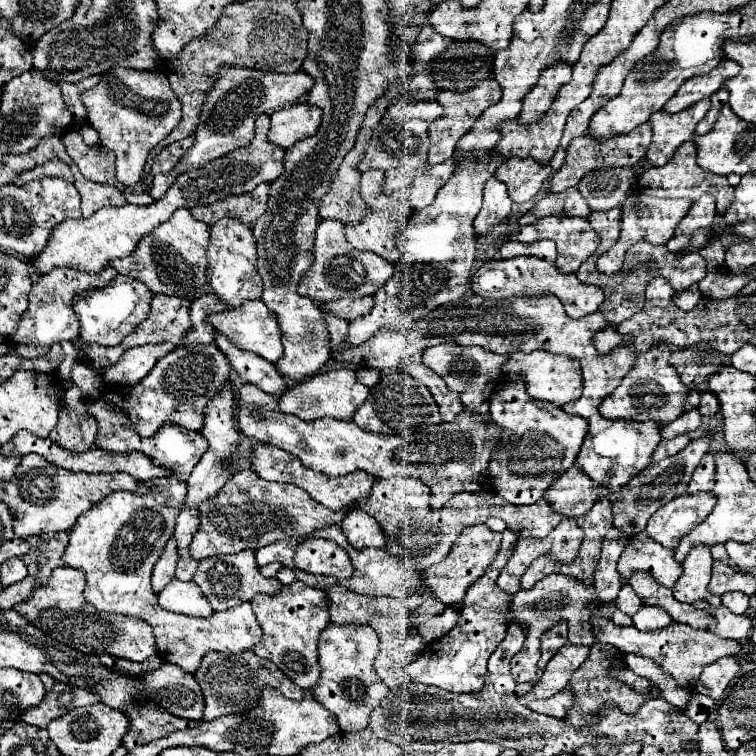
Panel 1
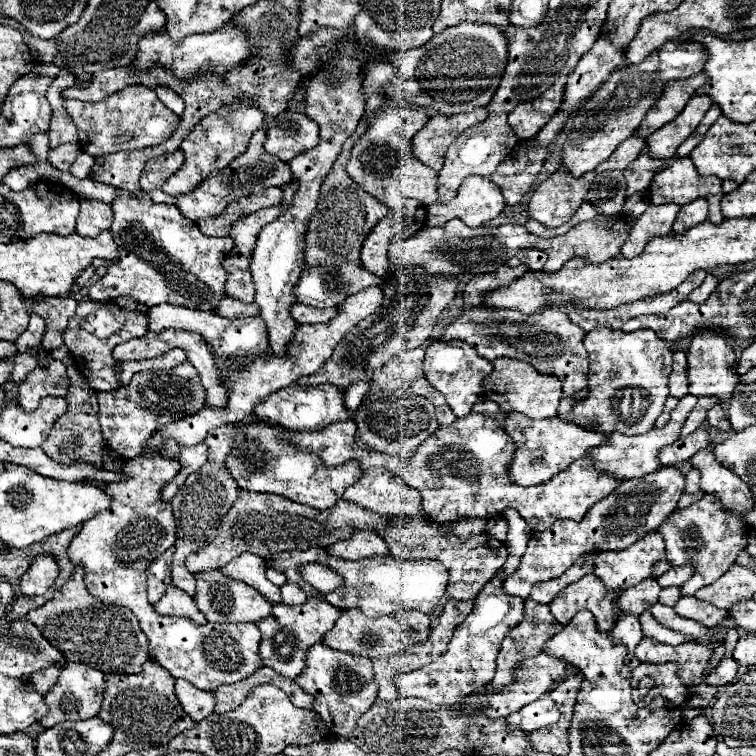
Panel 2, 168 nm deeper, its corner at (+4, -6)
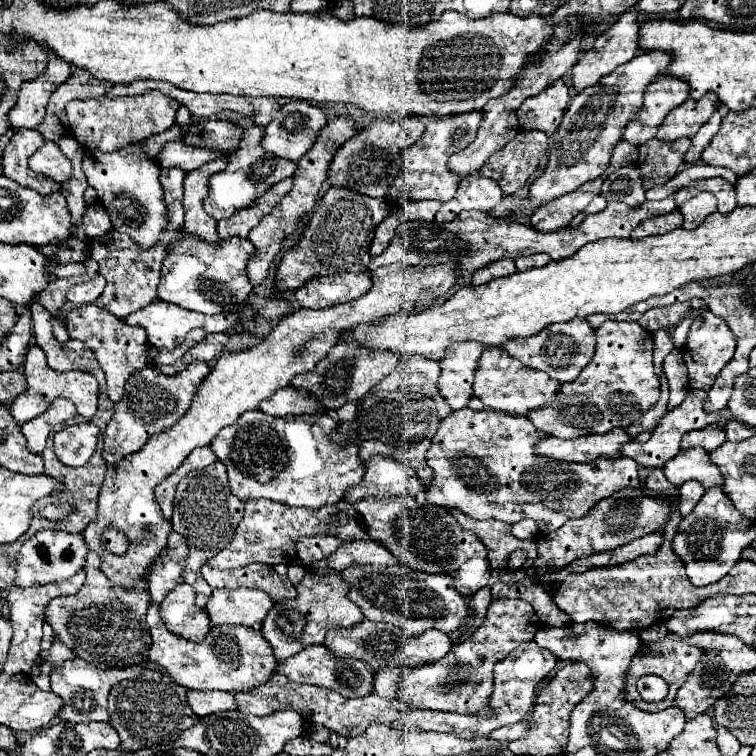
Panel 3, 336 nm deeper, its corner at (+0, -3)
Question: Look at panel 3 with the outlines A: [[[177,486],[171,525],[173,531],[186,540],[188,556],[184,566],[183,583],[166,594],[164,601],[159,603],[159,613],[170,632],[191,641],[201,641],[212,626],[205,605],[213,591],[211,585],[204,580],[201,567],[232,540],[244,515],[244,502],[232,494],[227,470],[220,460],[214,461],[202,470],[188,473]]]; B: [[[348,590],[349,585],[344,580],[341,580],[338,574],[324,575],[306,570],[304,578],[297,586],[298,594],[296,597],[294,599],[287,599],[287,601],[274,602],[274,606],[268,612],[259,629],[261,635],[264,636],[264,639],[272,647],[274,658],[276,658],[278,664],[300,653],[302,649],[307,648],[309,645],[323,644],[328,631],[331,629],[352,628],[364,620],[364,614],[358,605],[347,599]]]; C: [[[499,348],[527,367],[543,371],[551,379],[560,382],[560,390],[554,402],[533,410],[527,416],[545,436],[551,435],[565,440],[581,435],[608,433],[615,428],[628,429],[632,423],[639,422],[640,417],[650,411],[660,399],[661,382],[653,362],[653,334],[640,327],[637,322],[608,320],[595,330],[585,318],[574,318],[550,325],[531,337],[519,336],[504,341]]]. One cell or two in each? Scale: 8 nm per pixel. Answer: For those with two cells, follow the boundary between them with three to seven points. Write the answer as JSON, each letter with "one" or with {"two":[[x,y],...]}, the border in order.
{"A":{"two":[[183,583],[185,582],[192,587],[195,604],[204,609]]},"B":"one","C":{"two":[[595,330],[595,347],[592,358],[575,379],[561,384]]}}

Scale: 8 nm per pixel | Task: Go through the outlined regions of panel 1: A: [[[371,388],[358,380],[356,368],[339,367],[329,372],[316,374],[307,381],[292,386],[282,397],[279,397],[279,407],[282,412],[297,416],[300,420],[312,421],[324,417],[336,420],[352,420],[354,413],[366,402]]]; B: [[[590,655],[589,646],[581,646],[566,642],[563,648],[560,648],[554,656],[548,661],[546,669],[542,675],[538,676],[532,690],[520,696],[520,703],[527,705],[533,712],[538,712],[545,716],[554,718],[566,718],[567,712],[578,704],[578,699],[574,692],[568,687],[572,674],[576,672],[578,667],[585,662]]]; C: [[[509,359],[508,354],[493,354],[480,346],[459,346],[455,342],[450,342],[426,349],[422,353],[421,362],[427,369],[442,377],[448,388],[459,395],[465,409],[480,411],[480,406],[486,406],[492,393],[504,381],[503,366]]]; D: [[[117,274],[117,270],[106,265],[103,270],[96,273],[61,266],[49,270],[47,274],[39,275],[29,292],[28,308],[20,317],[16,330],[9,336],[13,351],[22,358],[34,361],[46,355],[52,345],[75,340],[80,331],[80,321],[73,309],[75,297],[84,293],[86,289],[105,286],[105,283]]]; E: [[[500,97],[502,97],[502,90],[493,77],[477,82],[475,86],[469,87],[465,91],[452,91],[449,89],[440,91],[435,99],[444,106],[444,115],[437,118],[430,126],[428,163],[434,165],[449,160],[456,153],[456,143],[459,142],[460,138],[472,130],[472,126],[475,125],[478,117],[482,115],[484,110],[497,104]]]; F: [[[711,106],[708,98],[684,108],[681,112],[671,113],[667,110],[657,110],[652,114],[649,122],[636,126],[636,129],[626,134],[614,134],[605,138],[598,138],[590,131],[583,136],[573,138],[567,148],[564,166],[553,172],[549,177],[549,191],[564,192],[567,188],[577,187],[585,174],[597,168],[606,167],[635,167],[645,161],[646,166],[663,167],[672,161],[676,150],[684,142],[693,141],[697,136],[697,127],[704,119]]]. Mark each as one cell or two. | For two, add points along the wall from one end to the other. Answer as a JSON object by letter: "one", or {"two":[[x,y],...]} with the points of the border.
{"A":"one","B":{"two":[[567,687],[563,687],[549,697],[532,699],[526,704]]},"C":"one","D":"one","E":"one","F":{"two":[[649,122],[652,134],[645,154],[645,160]]}}

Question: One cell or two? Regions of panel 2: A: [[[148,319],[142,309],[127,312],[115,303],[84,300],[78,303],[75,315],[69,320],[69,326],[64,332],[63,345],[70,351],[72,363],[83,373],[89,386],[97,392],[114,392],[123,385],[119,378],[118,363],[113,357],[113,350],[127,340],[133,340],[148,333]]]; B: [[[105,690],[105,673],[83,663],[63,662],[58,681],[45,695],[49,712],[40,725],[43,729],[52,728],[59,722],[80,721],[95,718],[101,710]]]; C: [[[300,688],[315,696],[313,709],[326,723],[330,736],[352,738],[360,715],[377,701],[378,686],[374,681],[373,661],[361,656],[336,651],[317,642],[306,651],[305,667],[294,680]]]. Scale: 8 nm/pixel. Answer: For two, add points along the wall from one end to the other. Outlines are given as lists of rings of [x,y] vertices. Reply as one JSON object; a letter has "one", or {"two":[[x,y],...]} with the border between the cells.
{"A":"one","B":"one","C":"one"}

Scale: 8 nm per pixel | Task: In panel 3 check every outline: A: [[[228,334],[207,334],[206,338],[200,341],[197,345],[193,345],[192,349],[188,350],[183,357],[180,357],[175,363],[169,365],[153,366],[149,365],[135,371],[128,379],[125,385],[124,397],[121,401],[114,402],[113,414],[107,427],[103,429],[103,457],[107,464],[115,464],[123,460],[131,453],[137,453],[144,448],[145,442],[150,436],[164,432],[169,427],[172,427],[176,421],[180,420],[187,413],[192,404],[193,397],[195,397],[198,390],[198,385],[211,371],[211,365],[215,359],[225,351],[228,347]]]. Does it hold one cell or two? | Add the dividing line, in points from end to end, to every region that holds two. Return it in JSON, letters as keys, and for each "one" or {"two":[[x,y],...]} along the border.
{"A":{"two":[[210,363],[193,361],[182,370],[173,374],[162,372],[158,366]]}}

